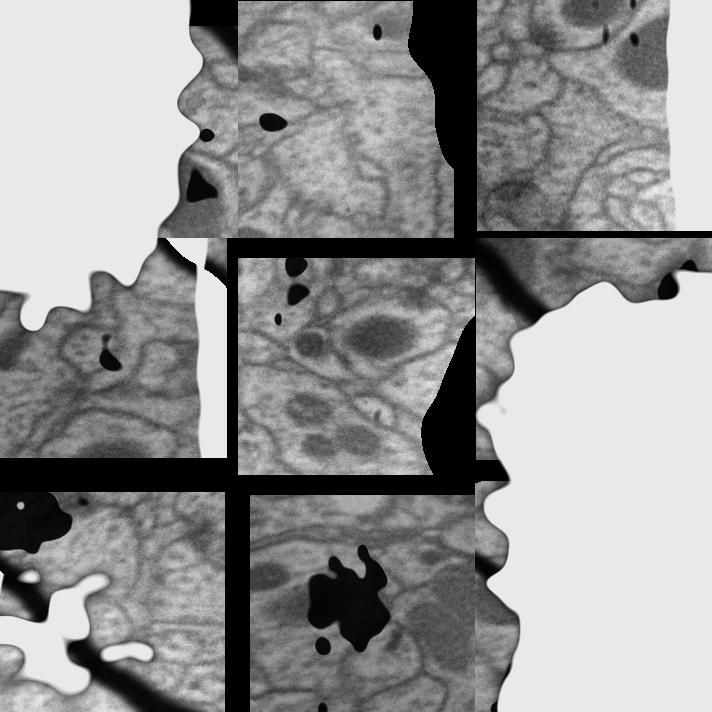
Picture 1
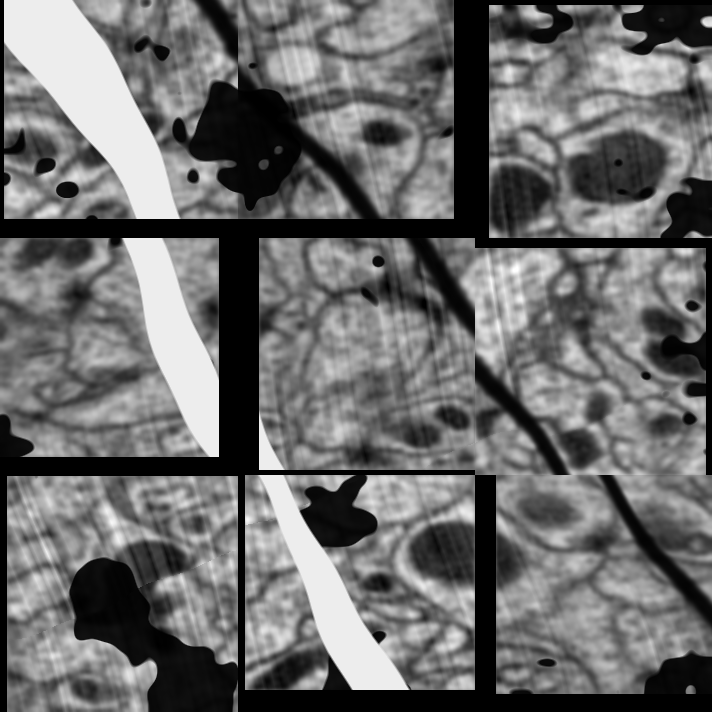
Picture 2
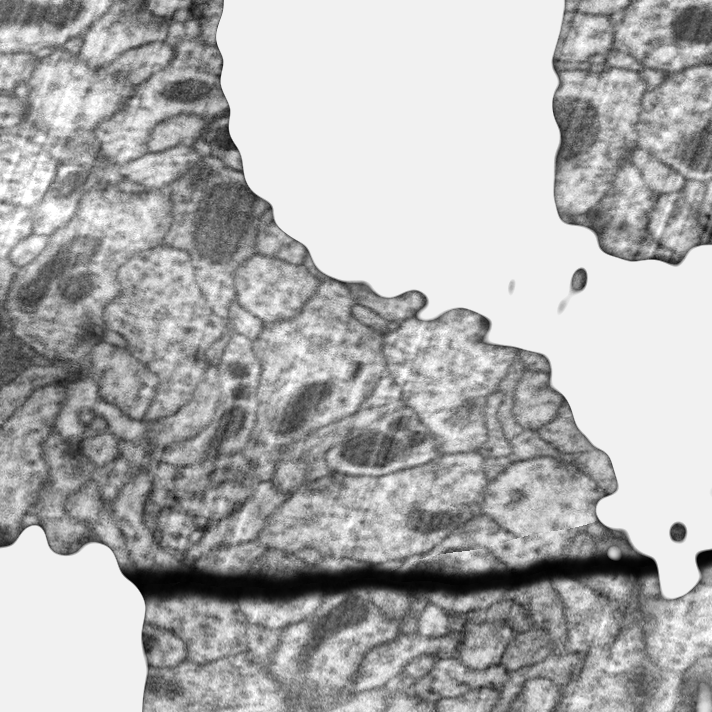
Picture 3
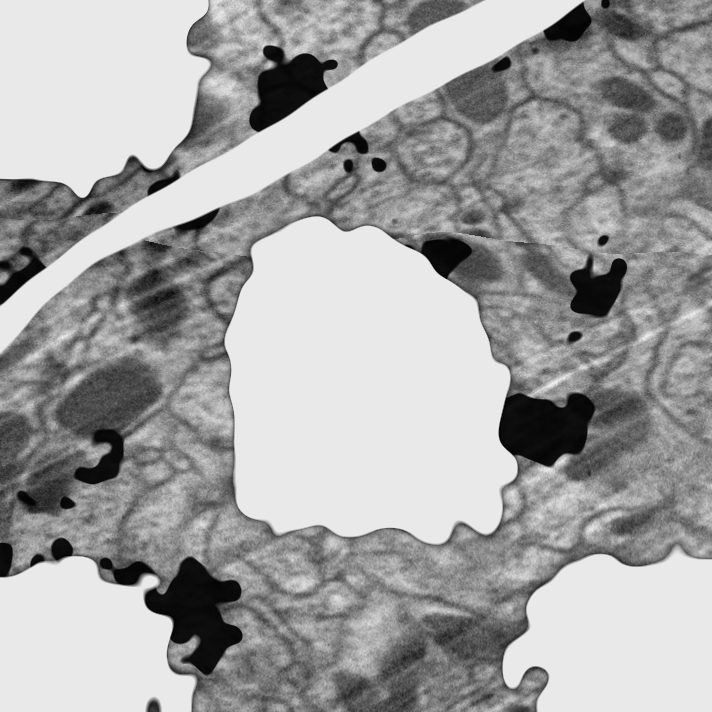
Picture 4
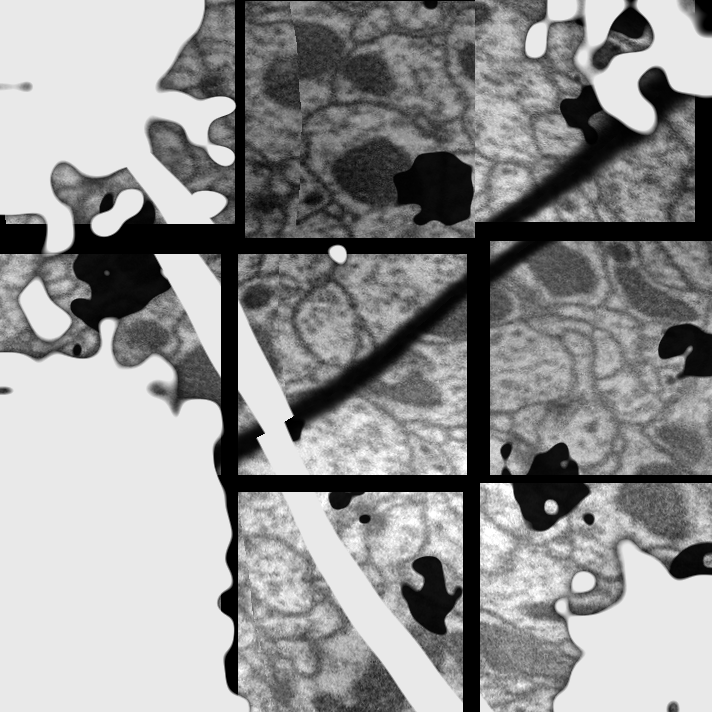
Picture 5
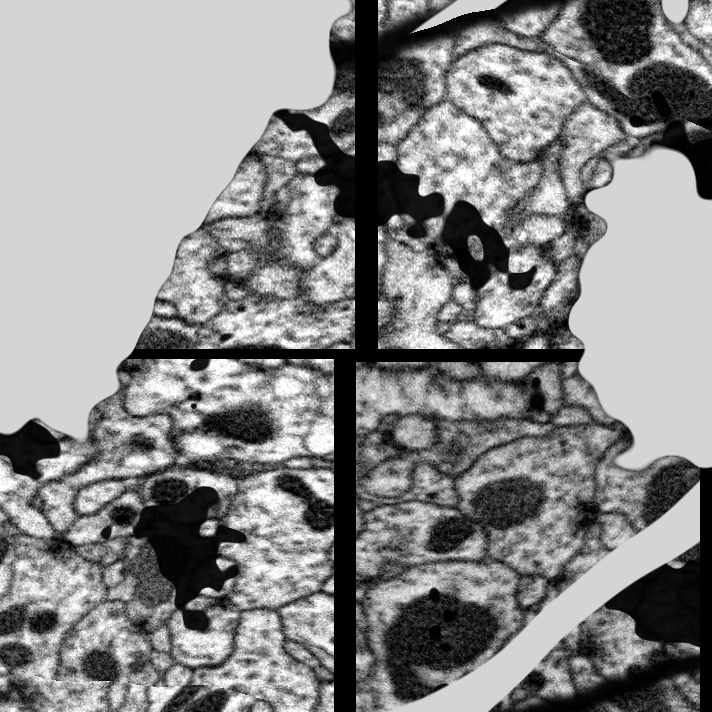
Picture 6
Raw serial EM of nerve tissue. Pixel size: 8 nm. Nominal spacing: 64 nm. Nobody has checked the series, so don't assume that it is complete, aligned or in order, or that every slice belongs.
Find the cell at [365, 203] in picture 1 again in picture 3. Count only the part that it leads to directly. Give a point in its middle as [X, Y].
[68, 469]

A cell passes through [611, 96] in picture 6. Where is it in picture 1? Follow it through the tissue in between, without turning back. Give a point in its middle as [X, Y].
[15, 381]

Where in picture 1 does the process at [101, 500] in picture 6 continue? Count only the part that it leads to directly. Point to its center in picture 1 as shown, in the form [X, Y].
[471, 535]

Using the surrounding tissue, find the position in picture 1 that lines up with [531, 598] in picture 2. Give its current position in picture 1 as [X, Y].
[620, 99]

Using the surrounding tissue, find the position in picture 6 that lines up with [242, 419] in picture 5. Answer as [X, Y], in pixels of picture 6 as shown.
[597, 48]

